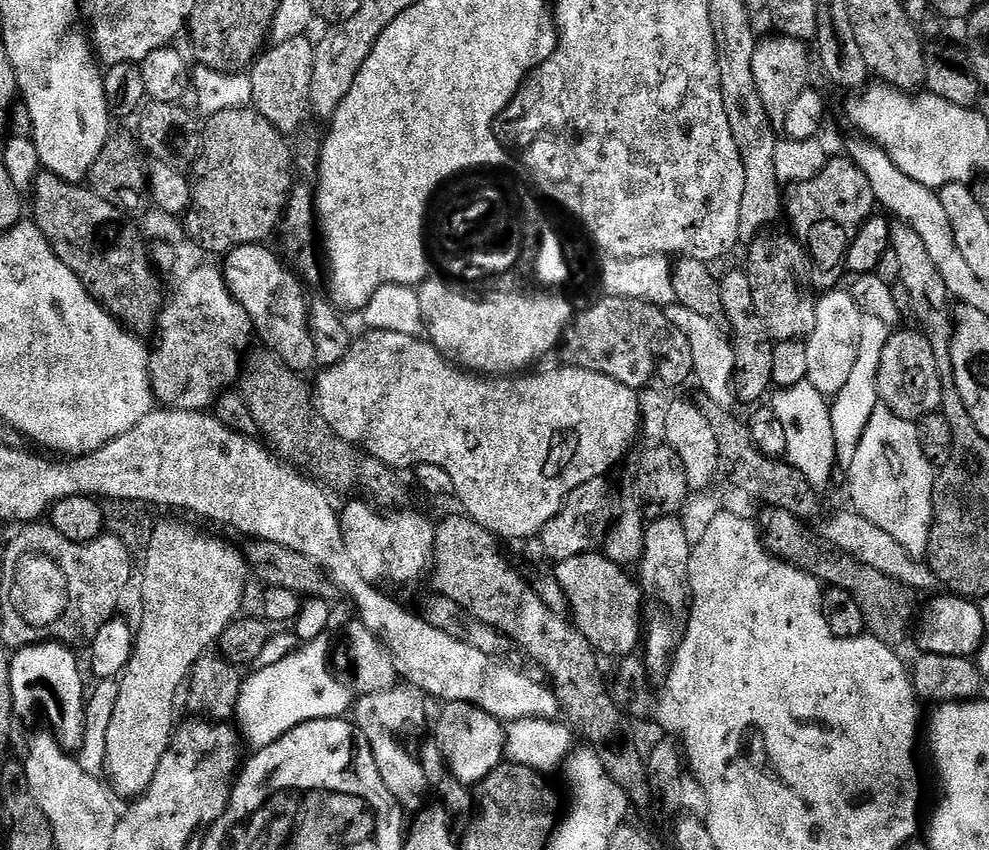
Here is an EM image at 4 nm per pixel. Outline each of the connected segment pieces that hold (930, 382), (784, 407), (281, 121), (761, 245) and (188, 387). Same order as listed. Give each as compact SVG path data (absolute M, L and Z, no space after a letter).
M918 330L913 332L895 331L889 335L886 346L882 350L880 364L877 372L877 394L881 405L885 405L888 412L897 414L898 418L912 423L935 412L941 407L941 382L935 366L934 354L928 341Z
M803 380L798 386L779 389L775 394L777 396L770 401L770 407L786 438L784 456L787 463L796 468L802 478L806 478L810 487L823 490L832 480L832 471L838 468L829 401L808 380Z
M302 35L290 38L290 42L273 45L250 68L251 107L259 112L262 118L266 118L266 122L270 122L279 132L285 134L298 131L304 115L309 115L310 112L310 78L314 78L316 44L308 39L307 35Z
M761 235L751 241L746 271L752 291L752 306L760 326L773 341L804 342L814 330L817 301L808 293L808 276L804 273L806 253L791 235Z
M196 268L180 284L176 293L160 309L160 319L154 329L156 349L148 357L149 381L152 384L155 403L173 412L204 412L216 400L223 388L237 383L242 375L240 351L254 336L248 315L241 310L240 303L232 297L223 271L216 268Z

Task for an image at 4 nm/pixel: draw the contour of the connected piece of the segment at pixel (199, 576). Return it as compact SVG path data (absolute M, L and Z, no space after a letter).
M159 521L146 550L140 626L137 625L131 658L121 673L120 686L114 694L117 704L106 730L104 772L111 791L117 797L141 796L150 782L154 782L158 762L162 762L174 735L172 711L176 708L175 696L181 684L183 687L187 681L191 667L211 649L209 647L217 639L218 642L227 633L229 625L239 617L237 614L244 600L246 578L250 576L247 561L237 549L235 551L226 543L200 534L179 522Z

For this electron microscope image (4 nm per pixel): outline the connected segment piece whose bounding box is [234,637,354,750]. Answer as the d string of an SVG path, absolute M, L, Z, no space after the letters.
M325 637L316 638L303 643L296 650L275 665L270 665L254 671L255 673L241 683L238 702L235 706L234 720L237 720L237 731L241 737L252 744L252 748L259 750L272 745L278 738L285 736L294 726L302 722L316 720L339 719L343 717L353 705L349 688L333 678L328 666L328 644Z

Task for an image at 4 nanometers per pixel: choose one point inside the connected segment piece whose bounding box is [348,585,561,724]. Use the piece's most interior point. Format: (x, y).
(434, 663)

